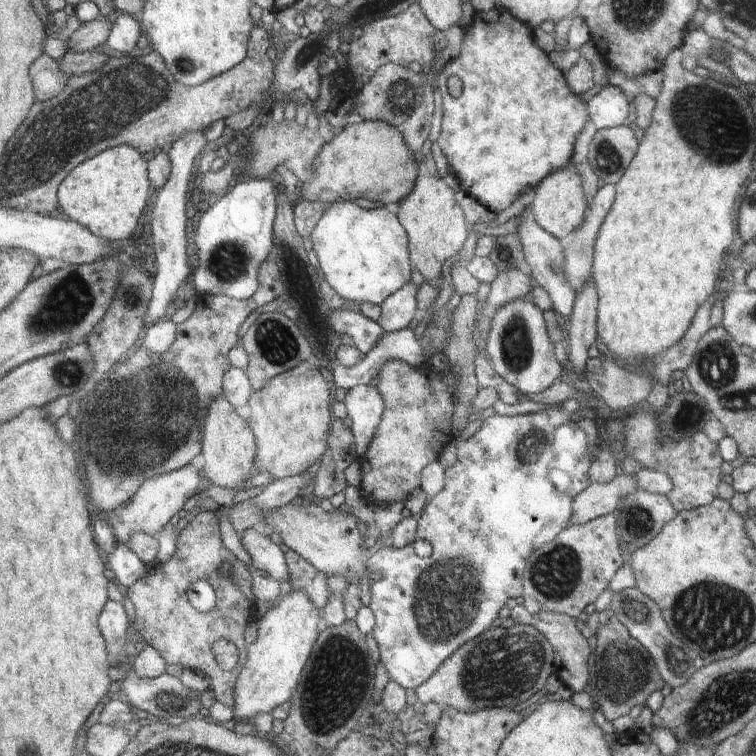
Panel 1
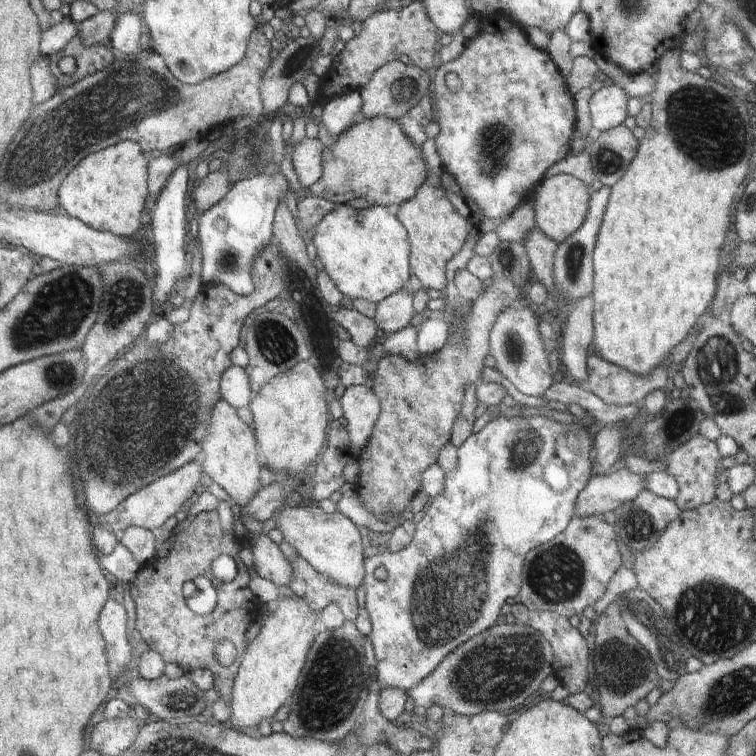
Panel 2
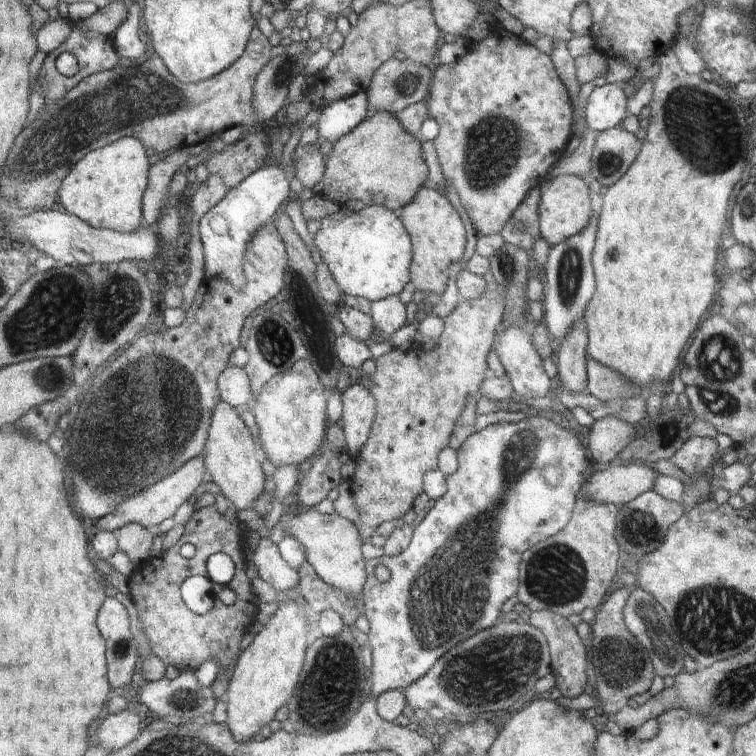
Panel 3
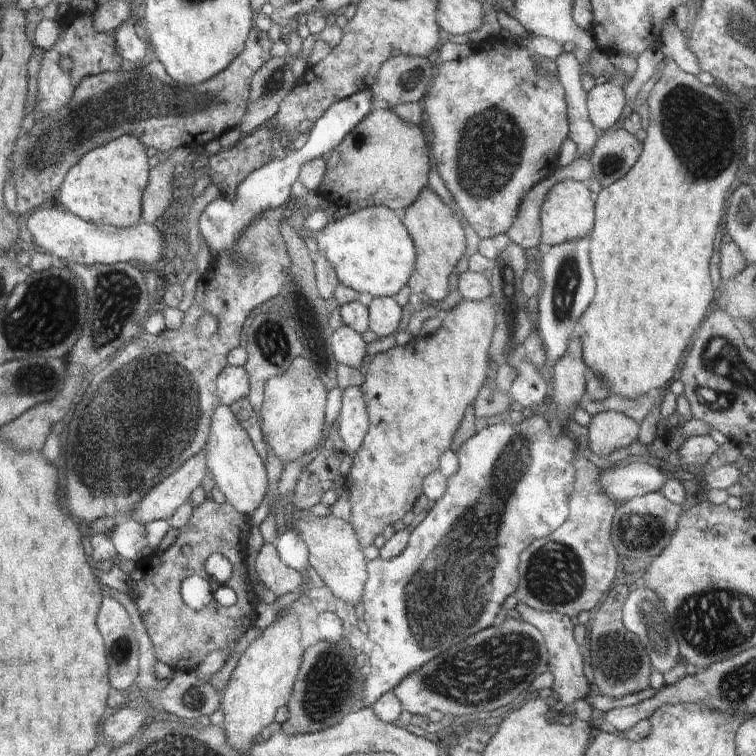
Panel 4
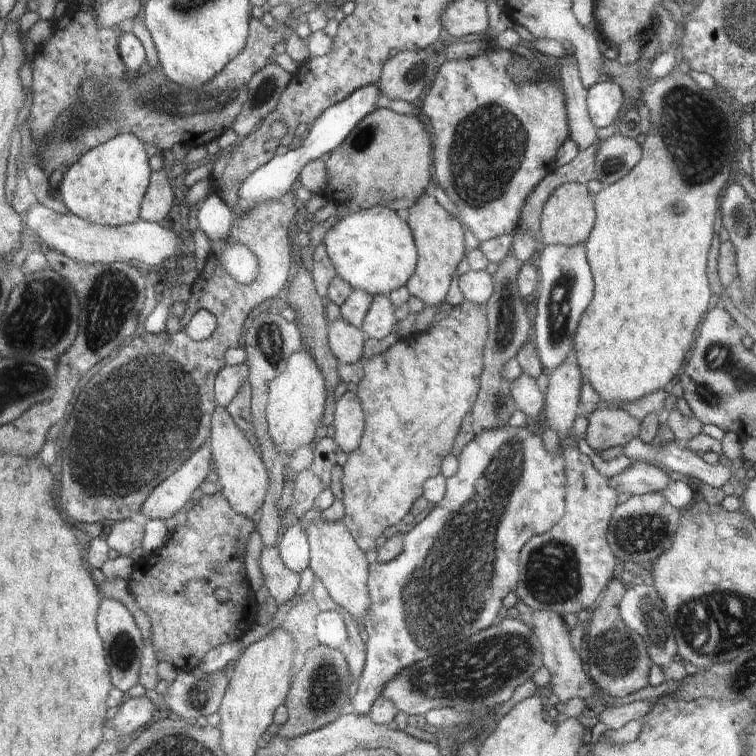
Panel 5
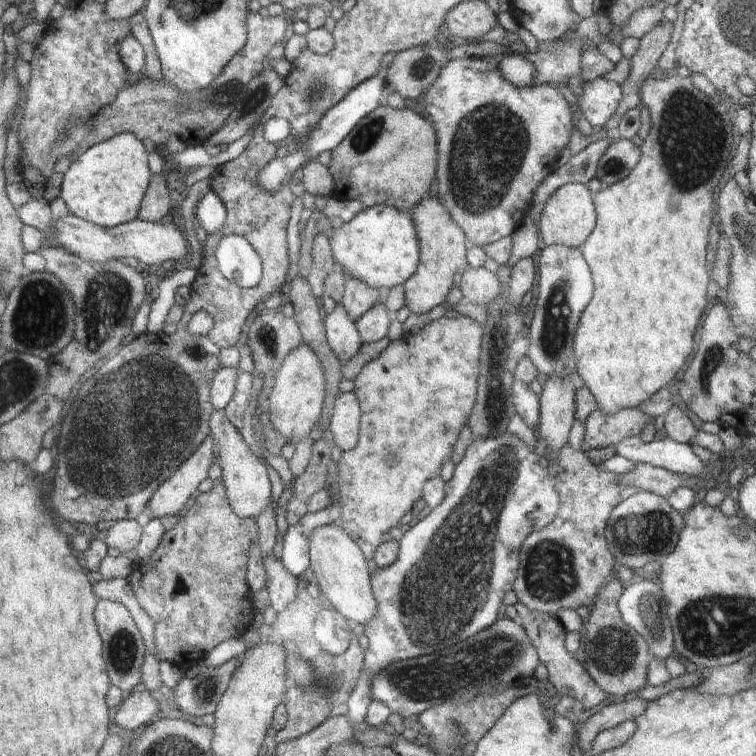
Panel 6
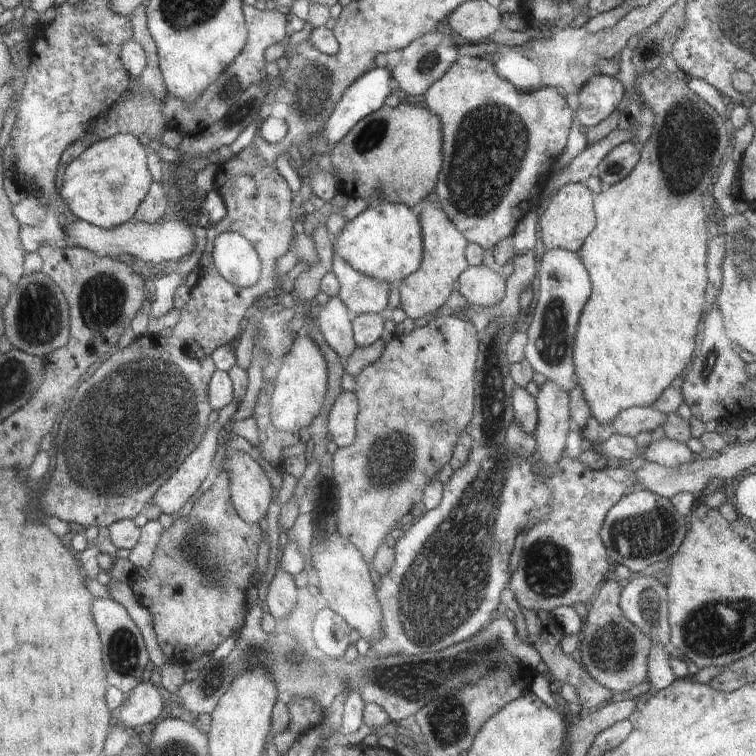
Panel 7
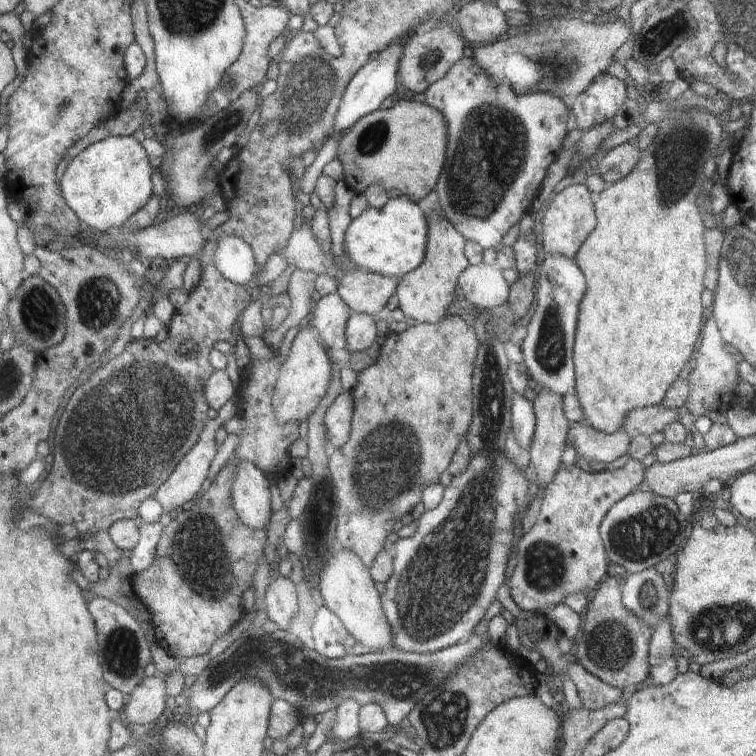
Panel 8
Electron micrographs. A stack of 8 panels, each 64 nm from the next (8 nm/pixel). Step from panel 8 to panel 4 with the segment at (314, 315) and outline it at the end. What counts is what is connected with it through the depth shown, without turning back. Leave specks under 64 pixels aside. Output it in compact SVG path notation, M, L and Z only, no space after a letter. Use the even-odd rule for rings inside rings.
M343 324L338 331L333 330L331 345L338 362L364 371L362 365L364 361L367 361L368 354L367 344L364 342L362 334Z

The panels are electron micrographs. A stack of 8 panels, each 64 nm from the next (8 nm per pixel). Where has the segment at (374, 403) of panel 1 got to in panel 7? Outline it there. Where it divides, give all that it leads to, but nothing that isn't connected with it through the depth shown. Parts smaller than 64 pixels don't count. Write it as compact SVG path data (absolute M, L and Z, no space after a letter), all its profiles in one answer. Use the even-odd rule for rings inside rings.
M343 390L332 405L327 420L330 439L338 447L347 447L354 442L358 413L359 400L356 393Z

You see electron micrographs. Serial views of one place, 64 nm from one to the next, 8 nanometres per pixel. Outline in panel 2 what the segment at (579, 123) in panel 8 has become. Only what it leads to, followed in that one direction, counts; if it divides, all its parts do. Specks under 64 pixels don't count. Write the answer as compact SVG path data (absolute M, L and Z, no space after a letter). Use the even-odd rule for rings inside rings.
M604 86L591 95L590 118L594 134L610 131L626 120L626 94L619 86Z

